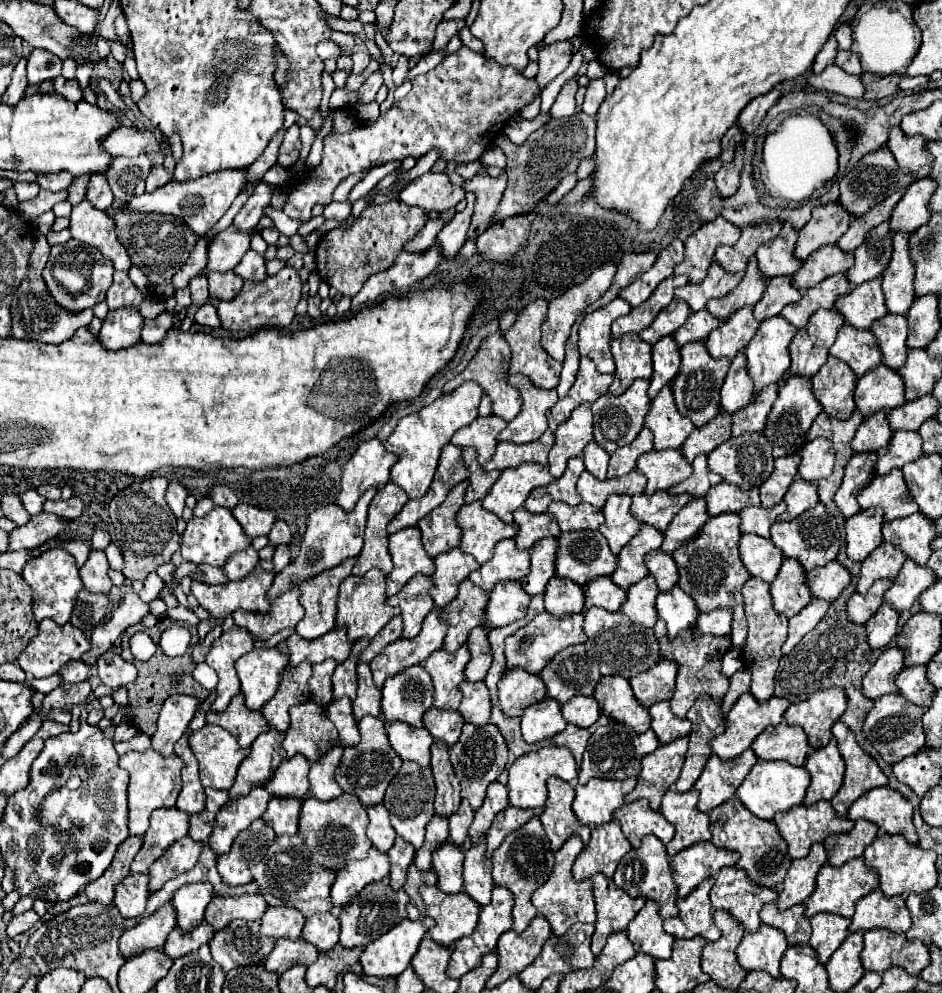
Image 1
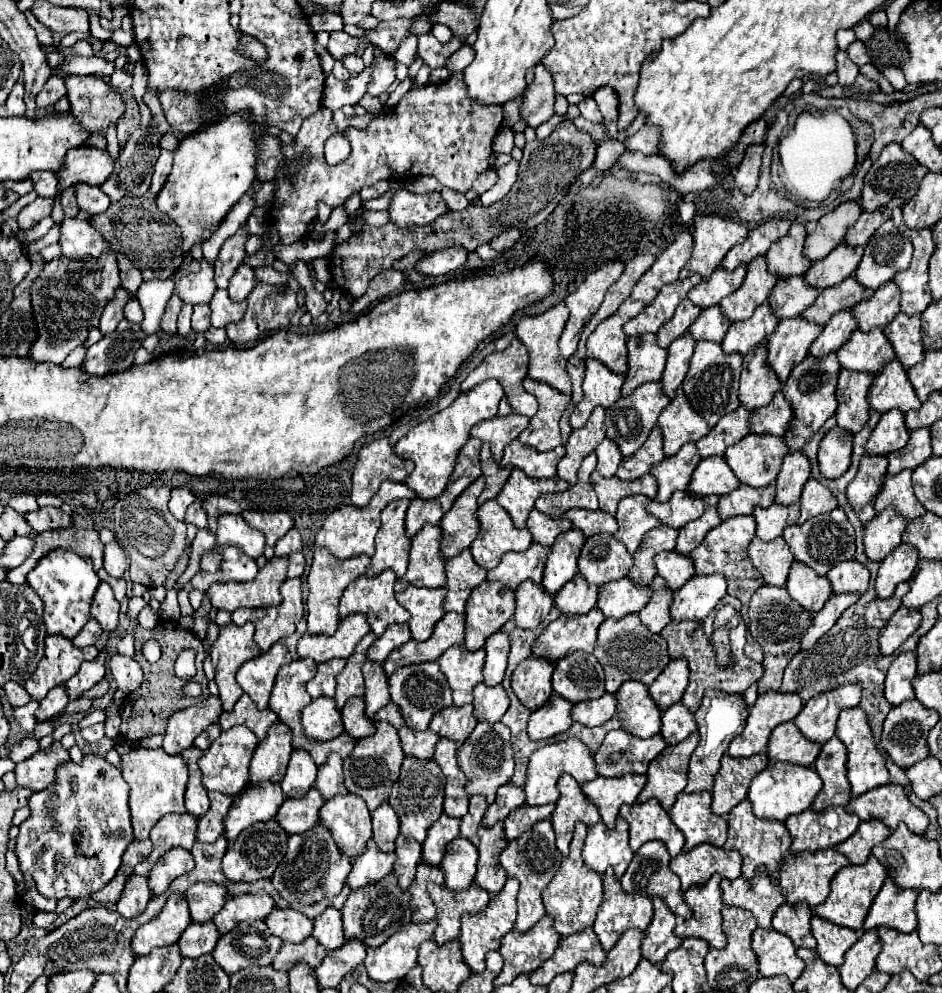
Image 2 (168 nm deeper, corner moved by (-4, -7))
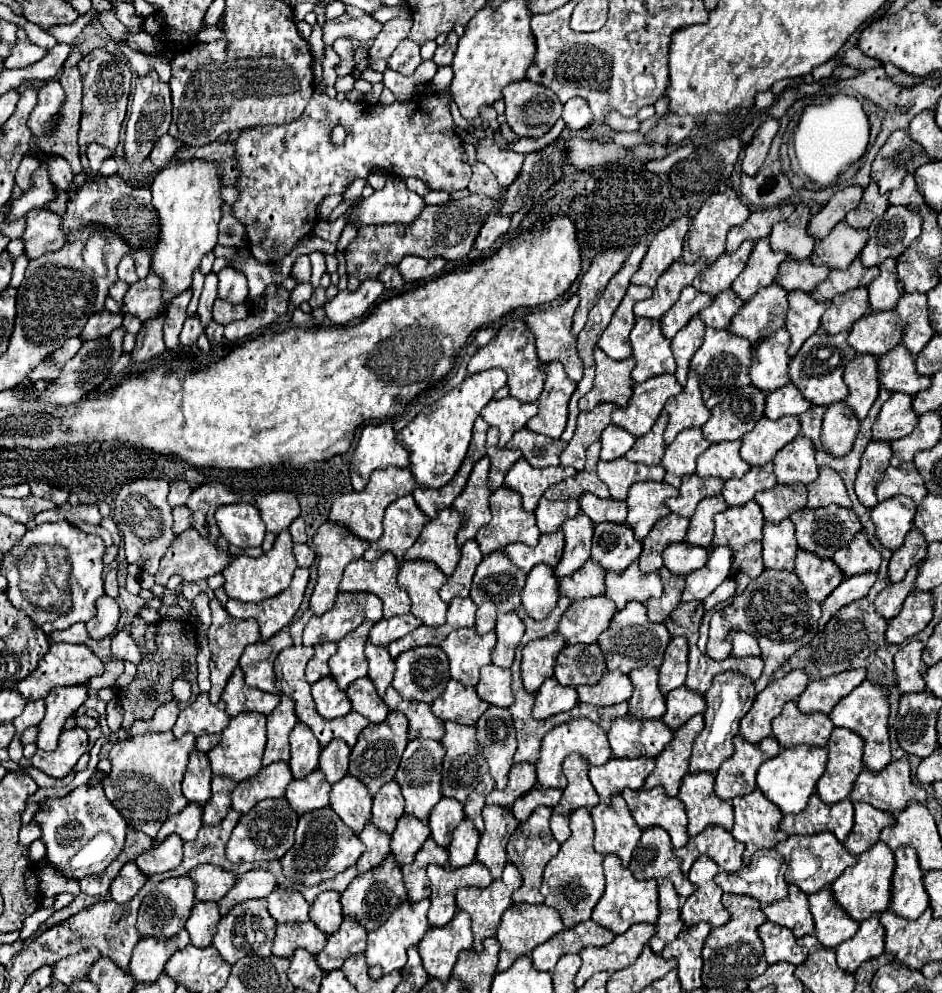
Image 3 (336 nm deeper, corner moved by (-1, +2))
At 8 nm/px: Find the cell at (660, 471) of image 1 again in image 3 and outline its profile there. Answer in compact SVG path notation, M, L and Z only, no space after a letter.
M685 429L681 431L675 441L667 447L661 465L665 467L665 483L679 487L683 475L695 473L697 457L709 447L711 443L703 437L701 429Z

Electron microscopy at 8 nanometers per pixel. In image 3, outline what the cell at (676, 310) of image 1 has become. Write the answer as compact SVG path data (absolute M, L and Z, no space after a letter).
M685 287L685 289L681 291L679 301L677 301L677 303L663 315L663 319L661 319L663 335L665 335L667 339L673 339L673 337L677 335L677 331L683 329L683 327L691 321L691 317L695 317L701 309L709 307L711 301L713 301L711 295L701 293L701 291L697 291L695 287Z

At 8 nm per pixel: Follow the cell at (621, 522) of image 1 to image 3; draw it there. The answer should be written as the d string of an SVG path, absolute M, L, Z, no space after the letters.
M641 481L629 489L629 497L625 501L629 505L627 525L633 527L639 541L649 535L661 517L667 517L671 513L665 505L665 499L675 495L679 495L675 487L657 481Z

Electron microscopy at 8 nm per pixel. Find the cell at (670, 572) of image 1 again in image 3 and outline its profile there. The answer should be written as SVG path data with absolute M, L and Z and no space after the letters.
M673 543L663 551L665 567L675 575L689 575L691 571L701 569L709 559L707 549L691 543Z

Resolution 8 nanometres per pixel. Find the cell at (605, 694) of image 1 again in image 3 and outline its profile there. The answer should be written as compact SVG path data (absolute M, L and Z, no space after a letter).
M641 667L629 673L633 695L629 699L629 715L637 719L659 719L665 715L665 697L659 691L659 671L655 667Z

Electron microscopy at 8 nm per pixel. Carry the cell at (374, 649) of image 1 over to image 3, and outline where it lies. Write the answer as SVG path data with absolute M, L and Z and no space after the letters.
M407 613L407 615L395 615L391 619L379 619L371 633L369 633L369 641L371 643L377 643L381 647L387 647L391 641L395 639L401 639L403 635L411 633L413 629L417 629L421 623L419 623L419 617L415 617L413 613Z

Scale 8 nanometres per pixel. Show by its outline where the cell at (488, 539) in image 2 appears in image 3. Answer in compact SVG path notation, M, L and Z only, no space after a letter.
M499 487L491 495L493 519L477 533L477 543L483 555L507 547L509 543L523 541L531 547L539 543L539 529L535 525L535 515L527 513L521 503L521 495L513 489Z

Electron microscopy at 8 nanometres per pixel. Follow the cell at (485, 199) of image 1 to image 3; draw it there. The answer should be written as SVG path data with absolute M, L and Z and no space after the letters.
M485 137L485 139L477 141L475 153L477 153L477 161L491 167L491 171L497 175L497 181L503 187L509 187L517 179L523 159L525 159L525 155L521 155L521 153L497 147L495 137Z

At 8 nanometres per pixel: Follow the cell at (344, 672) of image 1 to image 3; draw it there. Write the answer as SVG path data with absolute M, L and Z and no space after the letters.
M363 621L359 629L351 631L343 643L337 643L337 653L329 659L331 675L335 677L339 689L347 689L355 679L367 675L367 659L365 659L365 641L369 629L373 627L371 621Z

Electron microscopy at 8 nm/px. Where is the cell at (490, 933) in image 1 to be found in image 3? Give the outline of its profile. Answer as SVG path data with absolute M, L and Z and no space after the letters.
M509 861L505 865L505 871L499 879L493 879L493 883L489 887L463 887L457 891L457 907L463 909L465 913L469 913L471 917L471 931L473 931L473 949L475 951L483 951L483 939L487 937L495 937L497 935L497 927L501 923L501 915L513 905L511 895L513 891L517 891L521 887L521 873L517 871L517 867Z

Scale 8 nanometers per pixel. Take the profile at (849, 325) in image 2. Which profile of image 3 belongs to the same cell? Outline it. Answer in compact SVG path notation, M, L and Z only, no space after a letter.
M857 287L855 291L847 291L831 301L829 309L821 317L821 327L831 335L849 331L851 325L857 319L861 319L867 311L869 311L867 287Z

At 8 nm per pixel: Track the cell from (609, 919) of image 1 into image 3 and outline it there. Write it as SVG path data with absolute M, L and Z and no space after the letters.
M607 855L605 857L605 893L601 897L601 901L597 903L595 911L593 911L593 921L611 929L615 935L625 933L633 923L655 923L657 921L657 881L655 879L647 879L647 881L639 881L631 875L629 869L625 869L621 865L621 859L615 855Z

